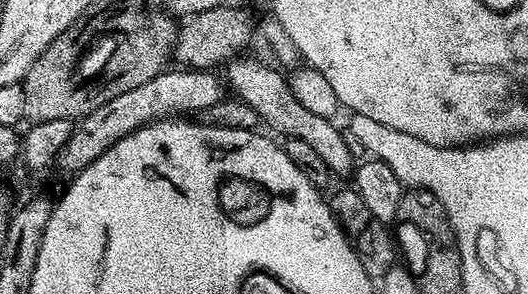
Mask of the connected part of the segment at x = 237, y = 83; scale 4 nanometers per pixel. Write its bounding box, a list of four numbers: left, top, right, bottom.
[224,56,355,175]

